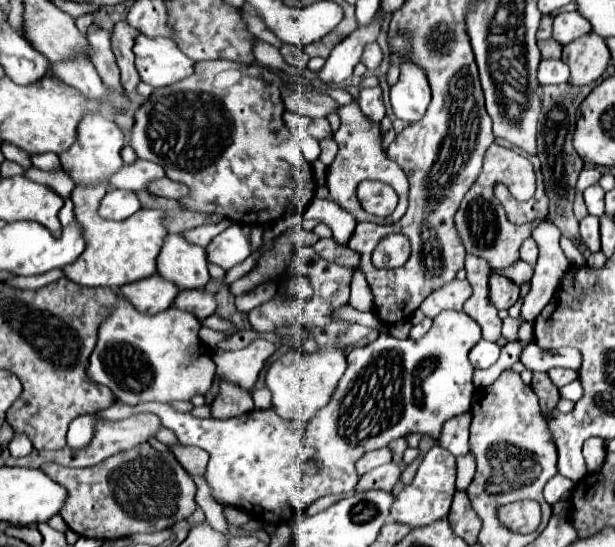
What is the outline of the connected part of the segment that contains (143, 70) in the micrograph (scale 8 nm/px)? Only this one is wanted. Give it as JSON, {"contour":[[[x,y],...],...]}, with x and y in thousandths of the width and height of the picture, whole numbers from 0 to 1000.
{"contour":[[[223,66],[220,117],[229,146],[249,161],[281,157],[314,135],[314,110],[301,102],[281,73]]]}

